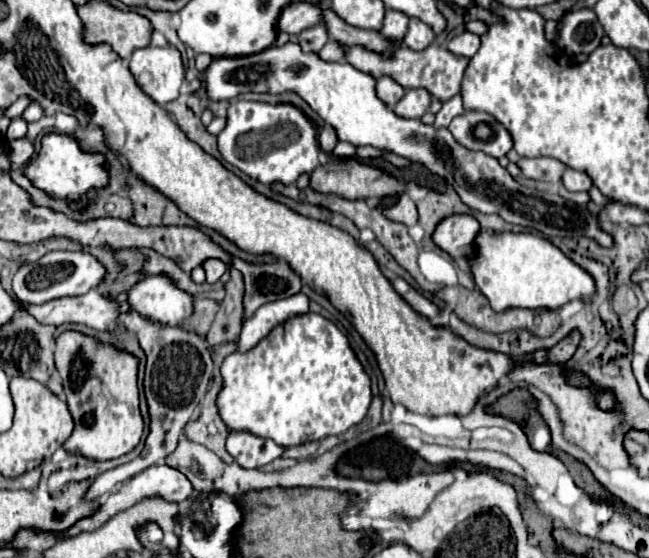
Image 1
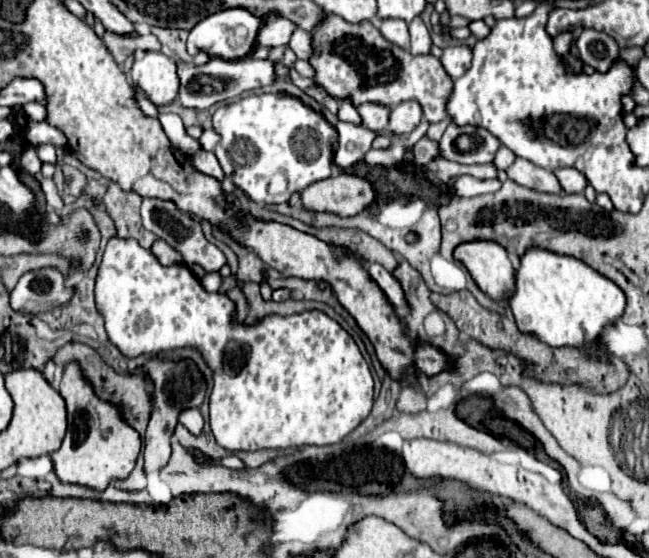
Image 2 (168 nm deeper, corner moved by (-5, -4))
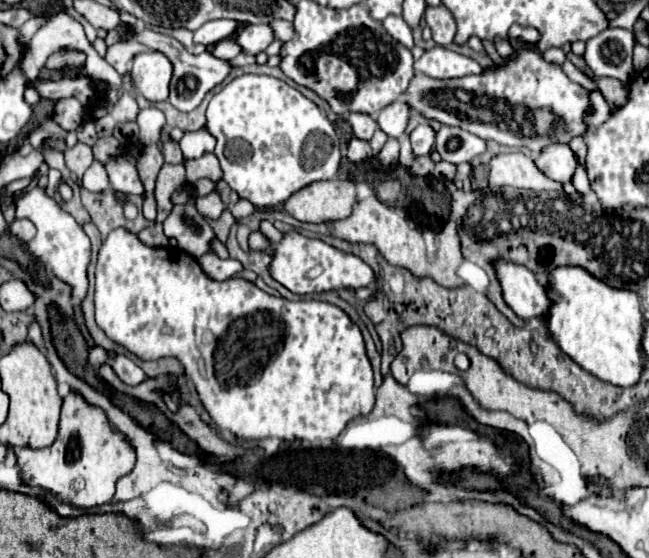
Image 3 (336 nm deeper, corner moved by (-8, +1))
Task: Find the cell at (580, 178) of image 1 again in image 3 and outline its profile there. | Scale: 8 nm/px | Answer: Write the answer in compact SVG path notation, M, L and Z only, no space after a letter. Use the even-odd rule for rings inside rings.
M548 145L548 149L536 153L534 163L546 177L552 177L558 183L568 183L576 167L574 153L568 145Z

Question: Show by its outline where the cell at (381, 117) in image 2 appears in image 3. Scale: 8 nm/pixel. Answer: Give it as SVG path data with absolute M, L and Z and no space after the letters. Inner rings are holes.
M350 113L348 123L352 125L354 137L362 139L362 141L370 141L372 133L378 129L376 121L372 117L368 117L368 115L362 115L362 113Z

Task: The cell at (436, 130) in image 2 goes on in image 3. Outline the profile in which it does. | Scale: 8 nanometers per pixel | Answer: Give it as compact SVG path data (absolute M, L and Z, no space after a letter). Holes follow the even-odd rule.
M420 123L412 133L410 133L410 145L412 145L412 153L414 157L422 157L428 155L432 143L434 143L436 133L432 131L432 127L428 123Z

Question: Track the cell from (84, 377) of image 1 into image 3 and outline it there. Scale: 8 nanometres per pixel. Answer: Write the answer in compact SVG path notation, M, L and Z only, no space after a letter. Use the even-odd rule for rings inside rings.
M70 393L62 401L58 437L44 449L18 449L16 465L20 481L30 487L40 487L58 497L58 501L78 507L94 509L110 503L116 481L130 473L136 463L136 453L122 433L114 433L104 411L88 405L80 395Z

